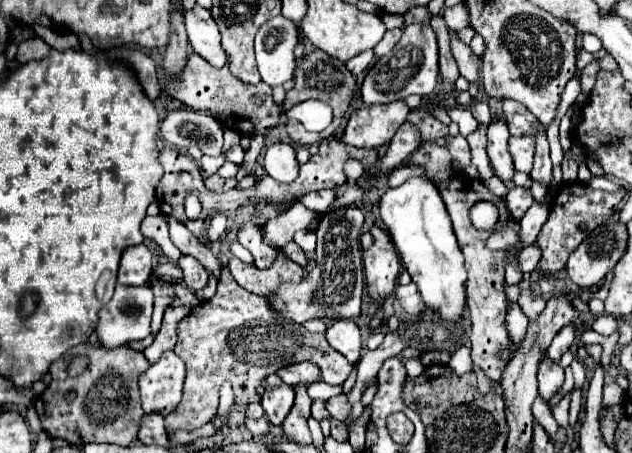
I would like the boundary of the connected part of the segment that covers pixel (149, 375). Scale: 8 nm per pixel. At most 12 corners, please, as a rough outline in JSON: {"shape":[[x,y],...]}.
{"shape":[[167,351],[139,377],[145,413],[173,413],[183,361]]}

